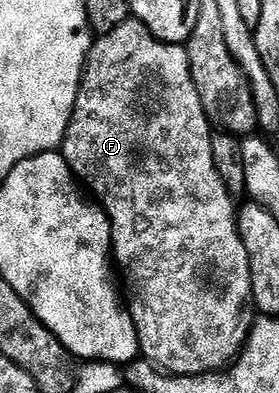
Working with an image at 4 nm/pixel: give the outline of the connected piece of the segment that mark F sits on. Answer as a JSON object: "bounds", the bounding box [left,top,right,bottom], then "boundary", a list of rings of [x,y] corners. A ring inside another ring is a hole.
{"bounds":[62,17,252,377],"boundary":[[[129,17],[122,25],[118,25],[118,29],[114,29],[114,33],[106,33],[93,42],[88,51],[88,62],[84,65],[84,79],[80,83],[78,97],[74,101],[70,125],[66,129],[62,154],[64,160],[70,165],[72,174],[95,196],[99,206],[103,207],[112,222],[114,263],[119,270],[120,267],[124,270],[124,283],[132,294],[130,310],[134,329],[138,333],[140,355],[148,358],[156,366],[157,372],[168,377],[211,375],[223,372],[239,359],[240,352],[248,342],[250,330],[248,307],[250,311],[252,303],[250,257],[246,253],[246,245],[242,241],[240,231],[236,228],[238,207],[237,204],[232,204],[235,203],[234,196],[228,192],[224,179],[218,177],[218,169],[214,169],[213,134],[214,128],[207,113],[202,109],[202,101],[198,97],[198,89],[190,73],[187,46],[158,41],[150,33],[150,29],[146,29],[146,25],[139,23],[135,17]]]}

